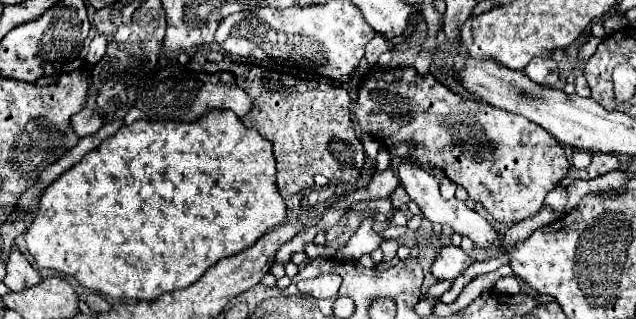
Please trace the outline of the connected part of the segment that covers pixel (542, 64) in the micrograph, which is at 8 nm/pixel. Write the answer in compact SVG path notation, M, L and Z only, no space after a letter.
M536 57L536 59L532 59L532 61L526 65L524 73L526 73L532 81L536 81L538 85L548 85L548 87L552 87L552 85L558 81L556 63L554 63L552 59L548 59L548 57Z

